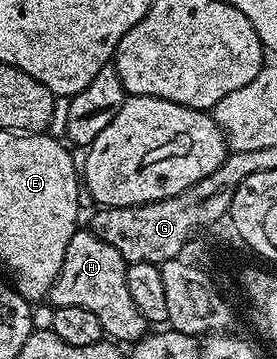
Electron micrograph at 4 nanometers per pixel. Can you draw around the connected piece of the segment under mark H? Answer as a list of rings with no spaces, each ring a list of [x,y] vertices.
[[[86,227],[79,228],[72,235],[62,270],[50,289],[48,301],[54,307],[84,307],[87,311],[92,311],[92,315],[100,319],[103,334],[118,343],[139,341],[148,332],[148,322],[144,315],[140,315],[140,311],[136,311],[132,295],[128,295],[126,271],[120,251],[116,251],[116,247],[112,247]]]

